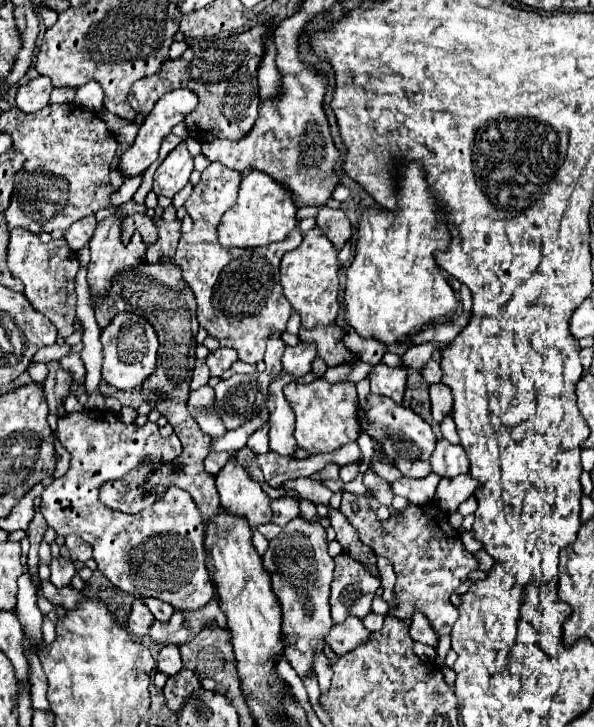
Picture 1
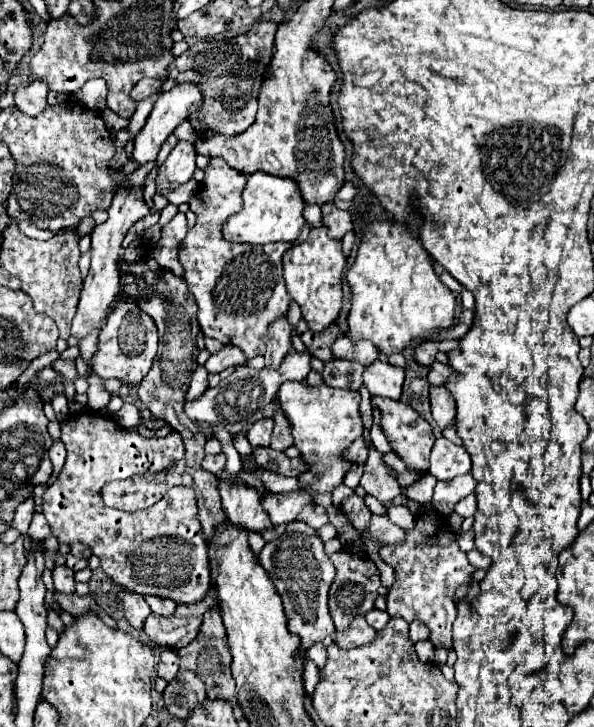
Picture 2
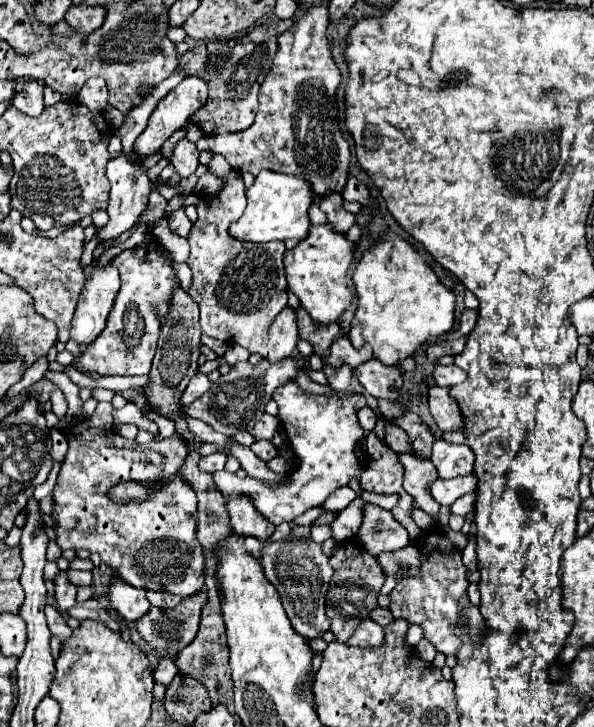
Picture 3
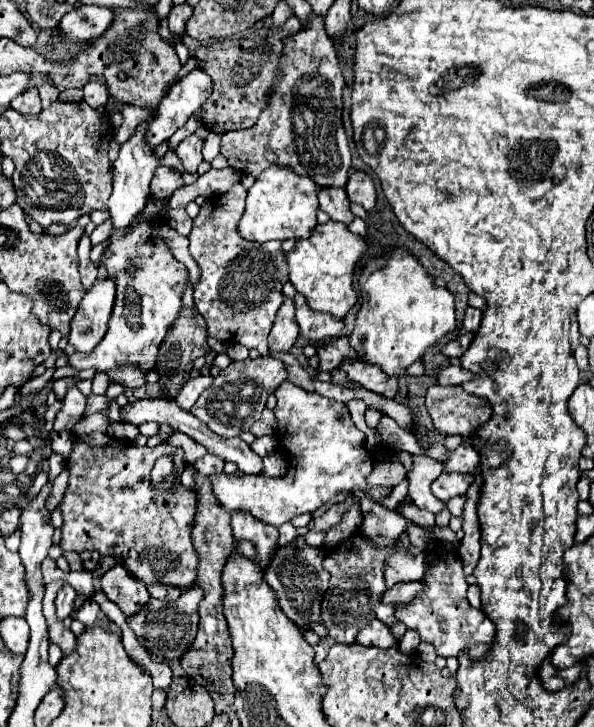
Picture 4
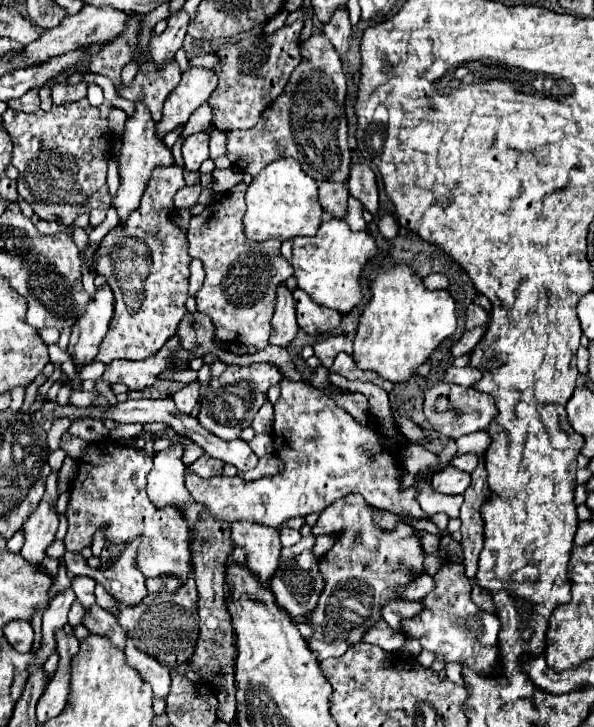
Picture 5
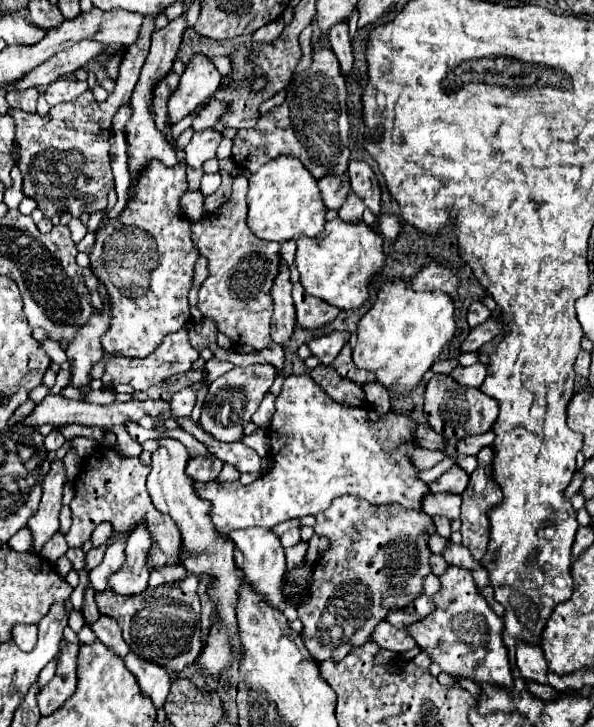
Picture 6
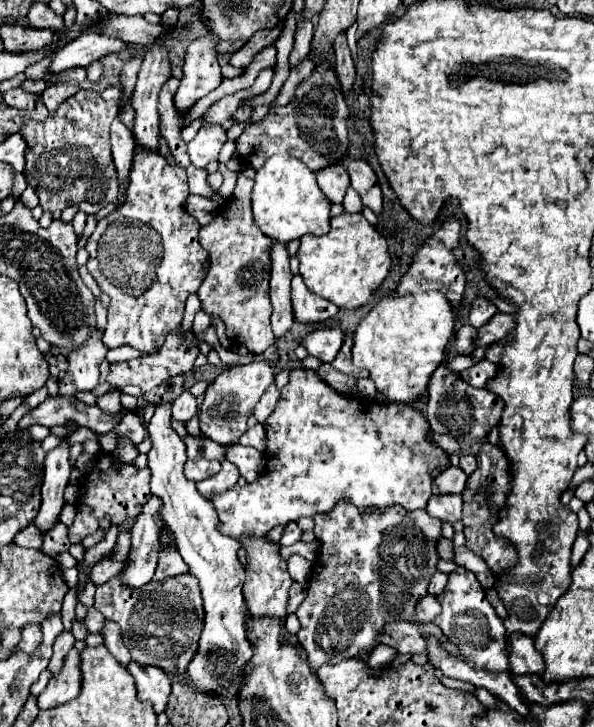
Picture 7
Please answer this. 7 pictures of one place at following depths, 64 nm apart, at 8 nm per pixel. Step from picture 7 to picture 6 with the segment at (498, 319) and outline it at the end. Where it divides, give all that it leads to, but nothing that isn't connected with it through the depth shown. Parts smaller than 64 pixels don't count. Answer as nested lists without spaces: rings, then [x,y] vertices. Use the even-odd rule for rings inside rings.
[[[492,316],[488,322],[470,330],[470,334],[466,336],[466,340],[460,346],[460,352],[476,352],[482,344],[490,342],[496,334],[500,334],[500,330],[502,330],[502,326],[498,324],[498,318]]]

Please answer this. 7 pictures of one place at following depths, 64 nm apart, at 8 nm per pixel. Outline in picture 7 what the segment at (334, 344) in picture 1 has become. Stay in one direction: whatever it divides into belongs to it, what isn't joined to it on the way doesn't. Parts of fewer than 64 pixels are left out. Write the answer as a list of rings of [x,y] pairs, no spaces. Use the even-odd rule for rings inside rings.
[[[302,276],[292,278],[292,306],[294,306],[296,322],[302,324],[324,322],[338,314],[336,304],[330,304],[328,300],[308,292],[306,284],[302,282]]]

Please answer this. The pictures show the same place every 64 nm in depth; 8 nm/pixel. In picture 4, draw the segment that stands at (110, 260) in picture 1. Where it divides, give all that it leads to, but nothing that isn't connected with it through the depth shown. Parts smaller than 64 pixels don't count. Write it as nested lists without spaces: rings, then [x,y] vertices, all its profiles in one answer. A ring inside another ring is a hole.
[[[140,124],[136,134],[122,144],[120,154],[116,160],[112,160],[112,194],[108,200],[108,212],[110,212],[110,220],[114,230],[122,230],[126,226],[132,224],[132,220],[142,212],[142,208],[148,202],[148,188],[150,188],[150,180],[154,176],[154,170],[158,168],[158,158],[154,156],[152,148],[144,142],[144,134],[146,134],[148,124]],[[110,276],[106,280],[96,280],[92,284],[90,290],[86,290],[80,308],[76,312],[76,316],[72,318],[72,330],[70,330],[70,344],[76,346],[78,352],[92,352],[96,348],[96,344],[102,340],[102,336],[106,334],[108,328],[108,320],[112,314],[112,306],[114,306],[114,294],[116,294],[116,280],[112,280]]]

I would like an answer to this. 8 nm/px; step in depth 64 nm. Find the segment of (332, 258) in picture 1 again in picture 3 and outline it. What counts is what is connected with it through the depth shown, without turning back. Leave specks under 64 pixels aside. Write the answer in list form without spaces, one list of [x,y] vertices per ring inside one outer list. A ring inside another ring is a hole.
[[[330,224],[310,228],[308,236],[300,240],[292,250],[284,254],[284,268],[288,290],[298,296],[302,308],[310,314],[310,318],[324,326],[330,322],[338,322],[342,312],[350,306],[352,294],[348,290],[346,272],[354,258],[354,244],[346,240],[344,234],[336,234]]]

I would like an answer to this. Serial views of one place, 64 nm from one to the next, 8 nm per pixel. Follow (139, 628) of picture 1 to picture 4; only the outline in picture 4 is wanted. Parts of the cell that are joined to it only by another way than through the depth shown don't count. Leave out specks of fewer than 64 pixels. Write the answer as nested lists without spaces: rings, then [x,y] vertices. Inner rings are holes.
[[[120,564],[100,576],[100,586],[106,598],[114,602],[126,616],[140,612],[140,608],[144,608],[144,604],[150,600],[146,586],[128,576],[128,570],[124,570]]]

